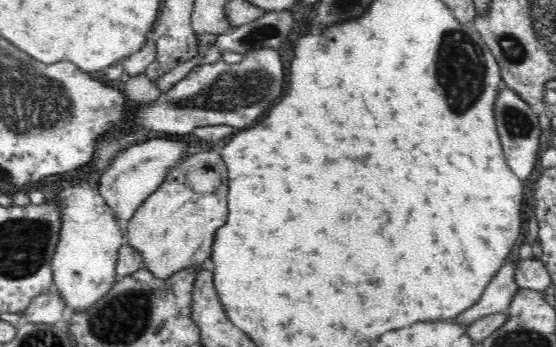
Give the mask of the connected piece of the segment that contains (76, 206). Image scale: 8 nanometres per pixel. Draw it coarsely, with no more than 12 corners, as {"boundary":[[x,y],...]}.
{"boundary":[[85,180],[59,192],[53,287],[85,312],[117,282],[120,220]]}

